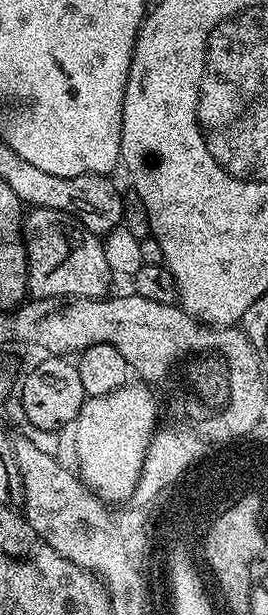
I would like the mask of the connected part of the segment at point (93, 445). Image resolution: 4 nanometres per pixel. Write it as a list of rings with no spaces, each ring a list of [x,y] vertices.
[[[138,381],[127,382],[125,387],[116,389],[108,395],[96,395],[87,398],[82,404],[78,418],[72,424],[74,430],[74,455],[78,458],[76,474],[94,493],[101,493],[105,499],[129,499],[136,489],[141,477],[147,451],[152,447],[154,426],[158,423],[160,399],[149,386]]]

